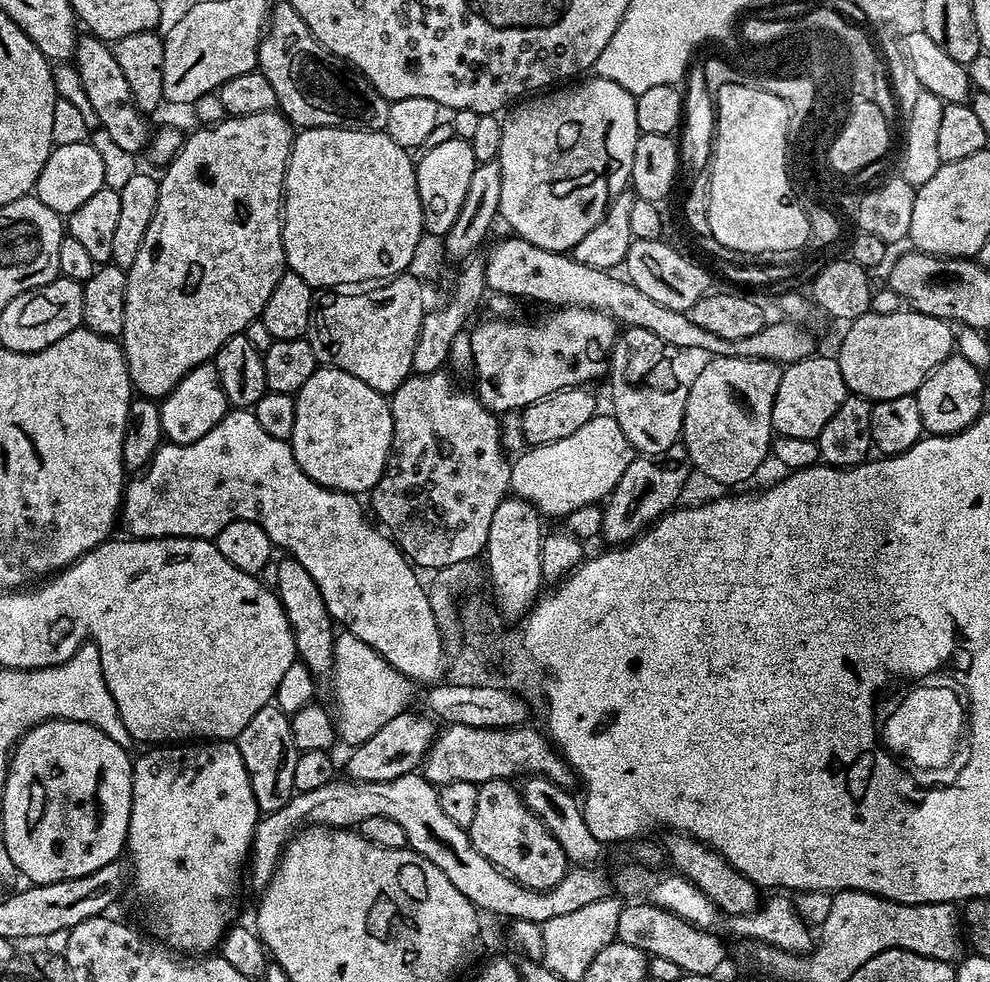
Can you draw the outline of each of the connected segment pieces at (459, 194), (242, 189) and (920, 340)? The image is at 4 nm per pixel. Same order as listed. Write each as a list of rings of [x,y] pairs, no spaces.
[[[454,138],[450,142],[441,142],[434,150],[423,153],[415,161],[416,185],[418,198],[422,206],[422,222],[424,231],[429,237],[442,238],[454,226],[458,218],[458,210],[462,210],[462,201],[466,198],[466,189],[470,186],[470,178],[476,169],[474,150],[467,140]]]
[[[276,110],[249,116],[228,116],[221,124],[200,128],[193,136],[189,135],[175,158],[163,169],[164,176],[159,177],[158,206],[154,206],[154,218],[150,218],[150,226],[146,226],[146,238],[142,238],[142,246],[138,246],[138,258],[134,258],[134,262],[126,270],[126,322],[122,347],[132,387],[141,397],[162,398],[170,394],[170,390],[174,390],[174,386],[178,386],[178,382],[190,370],[194,370],[200,364],[209,363],[215,357],[216,351],[231,336],[241,335],[250,322],[263,317],[266,302],[270,294],[274,294],[278,278],[282,278],[286,271],[282,231],[282,189],[293,135],[294,128],[288,123],[287,116]]]
[[[870,310],[864,316],[851,321],[840,340],[838,359],[842,378],[846,382],[849,393],[863,396],[870,401],[886,398],[902,398],[911,396],[922,386],[925,378],[954,352],[952,325],[949,321],[940,320],[937,316],[922,314],[915,310],[908,312],[876,312]]]

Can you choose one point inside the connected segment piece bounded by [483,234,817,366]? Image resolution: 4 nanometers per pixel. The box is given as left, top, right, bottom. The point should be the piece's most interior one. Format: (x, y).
(514, 267)

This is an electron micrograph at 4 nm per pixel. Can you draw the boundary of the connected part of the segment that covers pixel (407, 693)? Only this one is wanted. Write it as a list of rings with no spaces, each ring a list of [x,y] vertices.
[[[341,631],[334,642],[334,662],[330,673],[332,696],[336,699],[334,723],[336,735],[348,746],[366,742],[377,730],[382,730],[390,718],[402,714],[411,704],[413,681],[386,662],[366,642]]]

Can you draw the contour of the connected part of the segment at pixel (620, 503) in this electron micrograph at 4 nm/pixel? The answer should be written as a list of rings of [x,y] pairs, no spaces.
[[[643,454],[637,455],[632,461],[630,462],[630,466],[626,466],[626,471],[622,473],[622,478],[618,478],[618,486],[614,486],[614,490],[608,497],[606,497],[606,503],[603,505],[604,510],[604,517],[602,518],[602,526],[600,527],[600,531],[602,533],[603,539],[608,539],[607,542],[609,545],[612,546],[620,546],[623,545],[625,542],[631,542],[636,539],[637,536],[640,535],[641,532],[644,531],[646,528],[651,528],[653,524],[656,523],[657,520],[660,519],[661,516],[664,515],[666,512],[672,511],[673,508],[677,507],[678,501],[676,500],[679,498],[680,495],[684,492],[684,483],[688,480],[688,472],[690,473],[690,468],[687,463],[679,464],[676,460],[668,460],[672,458],[653,458],[650,456],[646,456]]]

